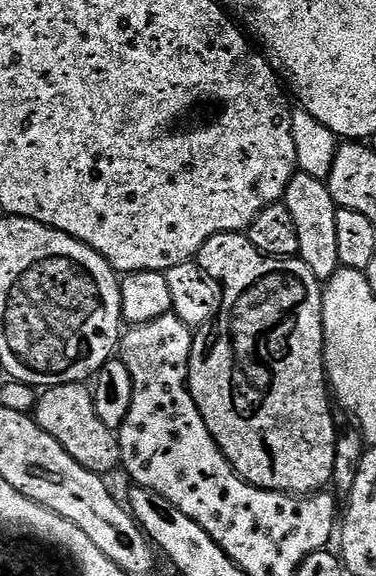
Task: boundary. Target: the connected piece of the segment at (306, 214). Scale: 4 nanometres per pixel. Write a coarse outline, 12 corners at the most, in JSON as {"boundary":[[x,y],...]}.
{"boundary":[[297,172],[281,201],[297,257],[325,284],[341,269],[326,181]]}

